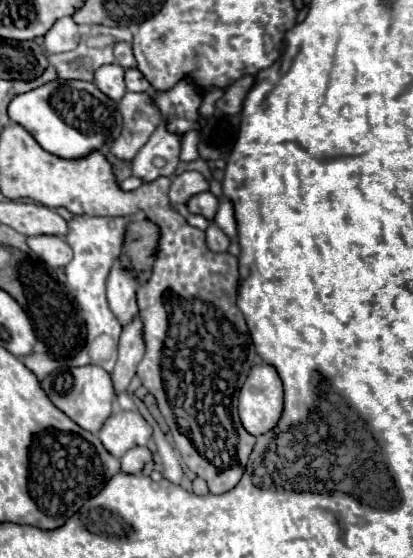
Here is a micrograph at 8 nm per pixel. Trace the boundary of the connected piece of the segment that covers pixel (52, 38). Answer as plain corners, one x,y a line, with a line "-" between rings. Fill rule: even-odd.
72,17
58,19
52,25
52,29
44,35
44,47
48,53
72,51
72,49
76,49
78,41
80,41
80,31

